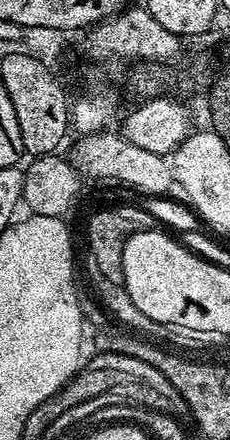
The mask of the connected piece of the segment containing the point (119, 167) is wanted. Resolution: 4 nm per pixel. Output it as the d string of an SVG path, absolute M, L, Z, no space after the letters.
M104 129L97 134L82 135L77 139L69 161L82 178L113 179L125 185L140 189L142 196L166 197L184 200L184 186L176 177L170 162L162 155L140 149L132 142L125 141L122 134L114 130Z

